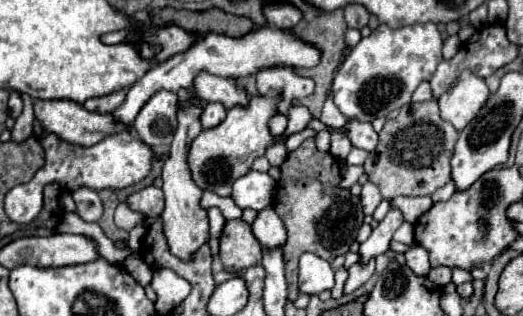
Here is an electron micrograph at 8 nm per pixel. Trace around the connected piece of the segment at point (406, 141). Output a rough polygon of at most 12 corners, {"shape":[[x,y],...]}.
{"shape":[[435,100],[385,122],[363,164],[385,200],[451,180],[459,132]]}

